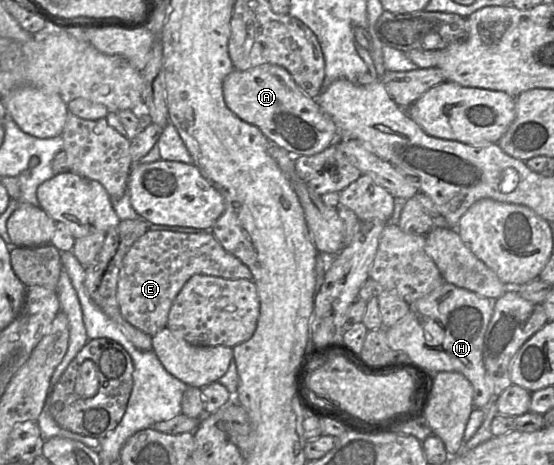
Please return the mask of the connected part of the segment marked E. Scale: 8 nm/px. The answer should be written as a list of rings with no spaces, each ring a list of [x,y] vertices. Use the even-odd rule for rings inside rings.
[[[147,231],[123,258],[117,287],[117,301],[123,317],[153,337],[167,326],[171,306],[186,282],[194,275],[229,280],[252,280],[250,269],[227,252],[211,231],[178,233]]]

